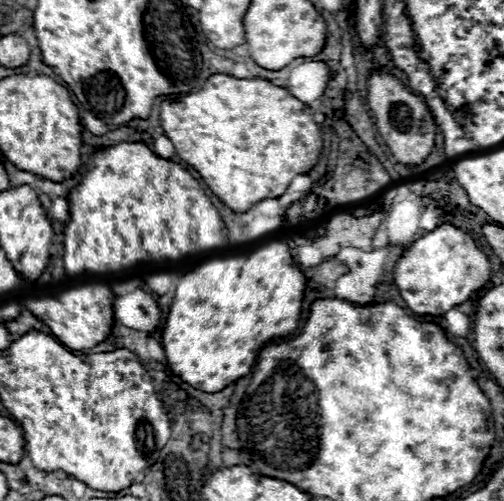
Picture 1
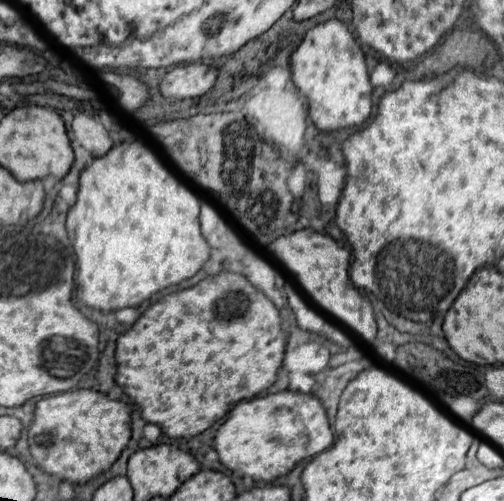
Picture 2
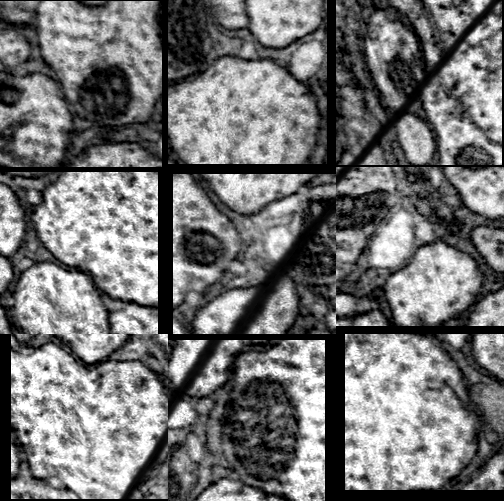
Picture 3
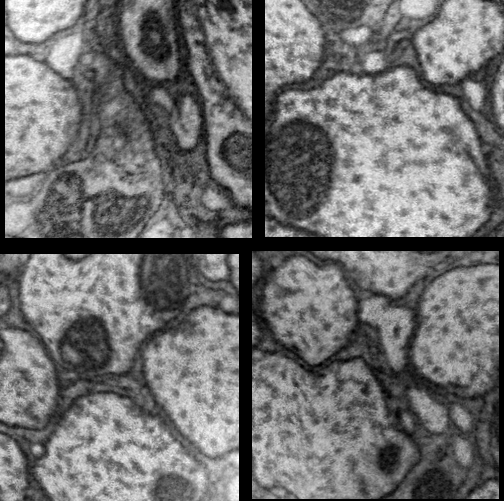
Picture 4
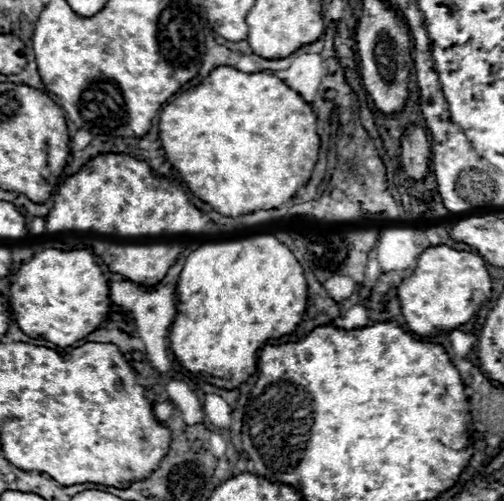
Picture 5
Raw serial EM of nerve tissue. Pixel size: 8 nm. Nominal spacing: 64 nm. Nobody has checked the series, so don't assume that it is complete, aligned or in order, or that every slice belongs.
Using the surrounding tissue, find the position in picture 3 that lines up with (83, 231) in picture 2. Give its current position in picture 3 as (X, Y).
(223, 74)

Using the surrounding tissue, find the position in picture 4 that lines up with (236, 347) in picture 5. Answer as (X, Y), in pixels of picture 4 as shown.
(478, 356)

